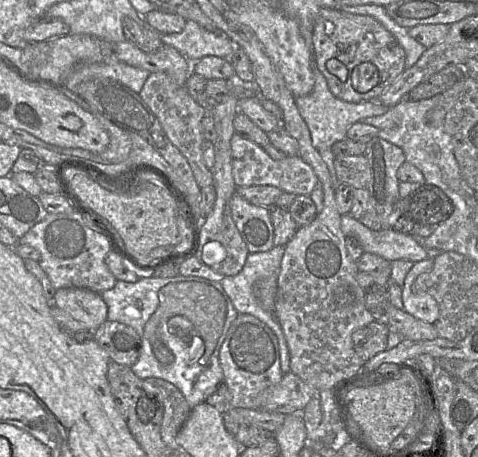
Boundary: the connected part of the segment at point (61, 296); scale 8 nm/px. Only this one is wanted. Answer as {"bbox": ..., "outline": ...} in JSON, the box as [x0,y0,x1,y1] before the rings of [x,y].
{"bbox":[51,287,108,330],"outline":[[[63,287],[57,289],[51,305],[84,323],[89,330],[95,330],[107,320],[108,307],[100,293],[80,287]]]}

